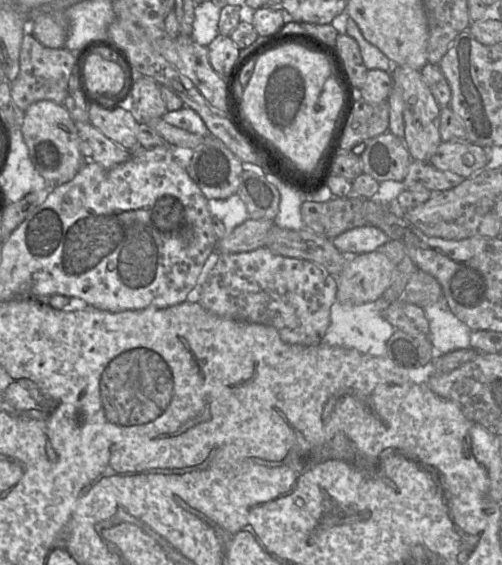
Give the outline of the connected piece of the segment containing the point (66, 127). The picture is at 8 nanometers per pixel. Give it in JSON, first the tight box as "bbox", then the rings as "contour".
{"bbox":[21,100,84,186],"contour":[[[49,100],[31,104],[22,114],[21,131],[34,168],[50,186],[71,181],[84,165],[75,121],[63,104]]]}

